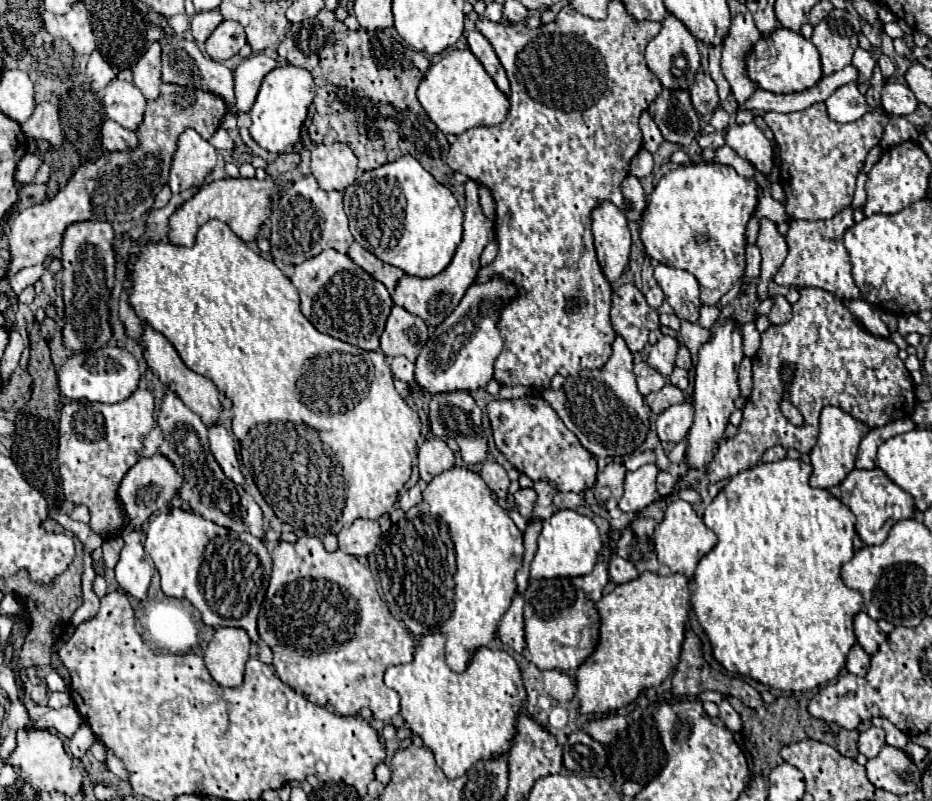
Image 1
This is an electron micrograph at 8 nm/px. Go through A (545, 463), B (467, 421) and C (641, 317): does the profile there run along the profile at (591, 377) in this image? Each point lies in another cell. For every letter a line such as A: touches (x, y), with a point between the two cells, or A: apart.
A: touches (565, 424)
B: apart
C: touches (625, 343)

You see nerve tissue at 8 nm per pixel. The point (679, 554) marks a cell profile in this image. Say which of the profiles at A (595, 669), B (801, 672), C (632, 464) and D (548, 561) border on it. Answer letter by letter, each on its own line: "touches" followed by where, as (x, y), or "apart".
A: touches (680, 574)
B: touches (710, 549)
C: apart
D: apart

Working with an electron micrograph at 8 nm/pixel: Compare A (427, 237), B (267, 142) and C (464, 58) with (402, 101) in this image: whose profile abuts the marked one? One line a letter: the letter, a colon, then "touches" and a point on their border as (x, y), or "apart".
A: touches (417, 161)
B: touches (311, 77)
C: touches (423, 106)

